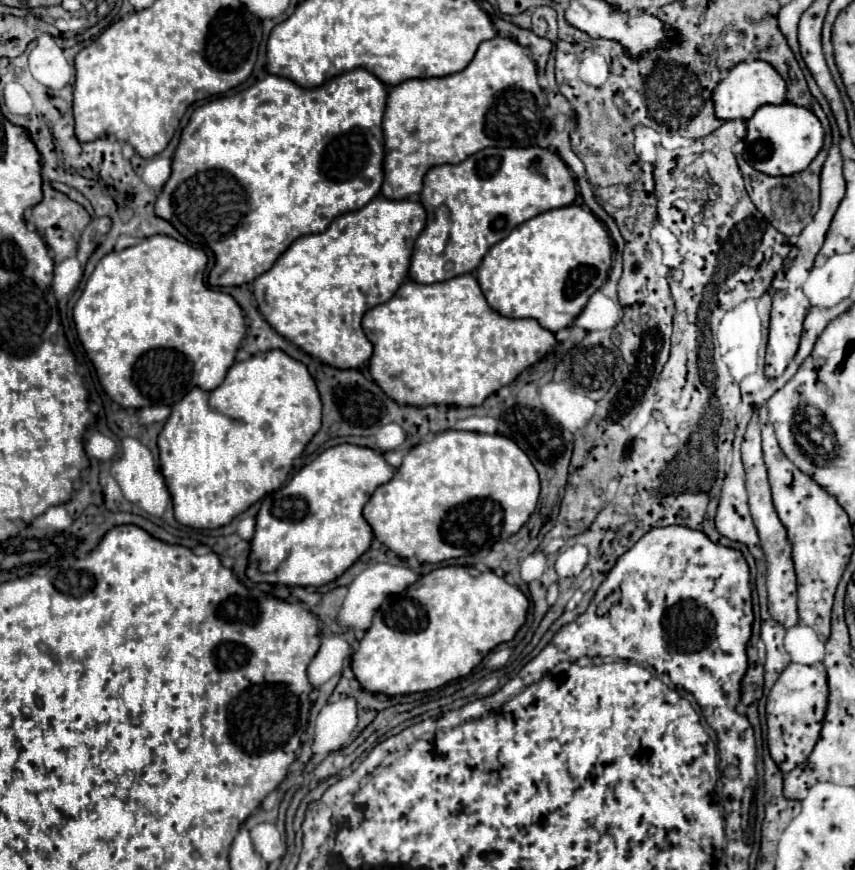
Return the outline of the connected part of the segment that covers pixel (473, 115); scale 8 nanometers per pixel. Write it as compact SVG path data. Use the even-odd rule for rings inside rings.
M494 37L482 41L472 63L448 77L408 79L388 93L382 131L384 131L384 183L380 193L386 199L408 199L422 191L422 177L434 165L460 163L486 147L532 147L544 127L546 95L538 85L536 65L528 51L514 39Z

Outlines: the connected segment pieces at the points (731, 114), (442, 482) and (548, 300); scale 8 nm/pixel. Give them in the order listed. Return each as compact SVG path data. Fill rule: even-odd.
M742 61L734 65L726 77L716 85L712 91L712 101L714 101L714 113L718 119L728 121L728 119L750 119L754 111L762 105L780 105L786 101L786 83L784 79L776 73L776 69L764 61Z
M450 429L450 431L436 433L430 441L422 441L422 443L418 443L416 447L412 447L412 449L404 455L402 465L396 469L394 477L392 477L386 485L380 485L380 487L372 493L372 497L370 497L368 503L364 505L362 515L364 515L364 519L368 521L368 525L372 527L374 537L376 537L380 543L384 543L390 551L394 551L398 557L402 557L402 559L416 557L420 563L440 563L440 561L446 561L446 559L452 559L452 557L462 557L462 555L478 553L478 551L482 551L482 549L492 547L492 545L498 543L498 541L506 541L510 535L514 535L514 533L528 521L528 517L530 517L532 511L536 509L538 495L540 495L540 479L538 479L538 475L536 475L536 469L532 467L528 455L524 455L524 451L520 451L520 447L516 447L516 443L512 443L512 439L502 437L502 435L480 435L480 433Z
M568 205L540 213L518 225L506 239L488 249L476 269L478 285L492 309L510 319L536 319L548 331L570 327L588 299L604 285L612 267L612 247L606 227L586 207Z

